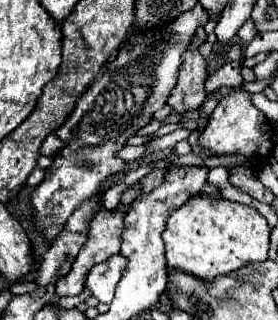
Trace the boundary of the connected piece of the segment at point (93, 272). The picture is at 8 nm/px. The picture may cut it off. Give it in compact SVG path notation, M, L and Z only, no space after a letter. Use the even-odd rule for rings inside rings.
M114 255L108 261L94 265L88 271L86 281L84 281L92 297L96 297L100 303L110 303L114 297L114 289L122 277L124 265L126 265L126 259L122 255Z

